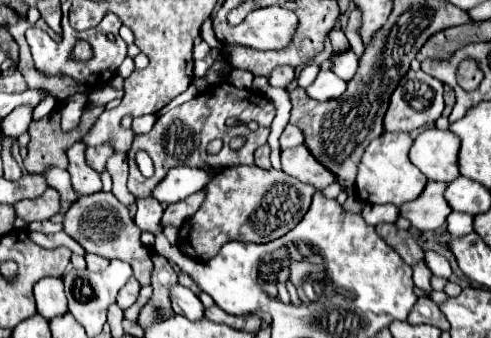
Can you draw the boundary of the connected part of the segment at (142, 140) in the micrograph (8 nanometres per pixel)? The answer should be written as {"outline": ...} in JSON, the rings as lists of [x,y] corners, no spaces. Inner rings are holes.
{"outline":[[[217,83],[209,87],[204,93],[198,94],[195,99],[167,111],[165,115],[161,115],[157,119],[157,123],[153,125],[153,129],[147,135],[137,135],[133,141],[133,147],[127,155],[129,159],[129,181],[127,187],[135,197],[149,197],[153,185],[157,181],[161,181],[167,171],[171,167],[177,165],[189,165],[195,169],[227,169],[233,165],[253,165],[253,153],[257,147],[267,143],[269,137],[269,127],[271,121],[275,117],[275,107],[269,99],[255,95],[249,89],[237,89],[231,83]],[[233,117],[239,123],[229,127],[227,119]],[[247,121],[257,121],[257,129],[249,129]],[[237,135],[243,135],[247,139],[247,143],[239,149],[239,151],[231,151],[229,149],[229,141]],[[213,139],[221,139],[223,141],[223,149],[217,155],[207,155],[205,147],[209,141]],[[137,151],[147,151],[149,157],[153,159],[153,167],[155,173],[153,177],[143,177],[137,163],[135,163],[135,155]]]}

